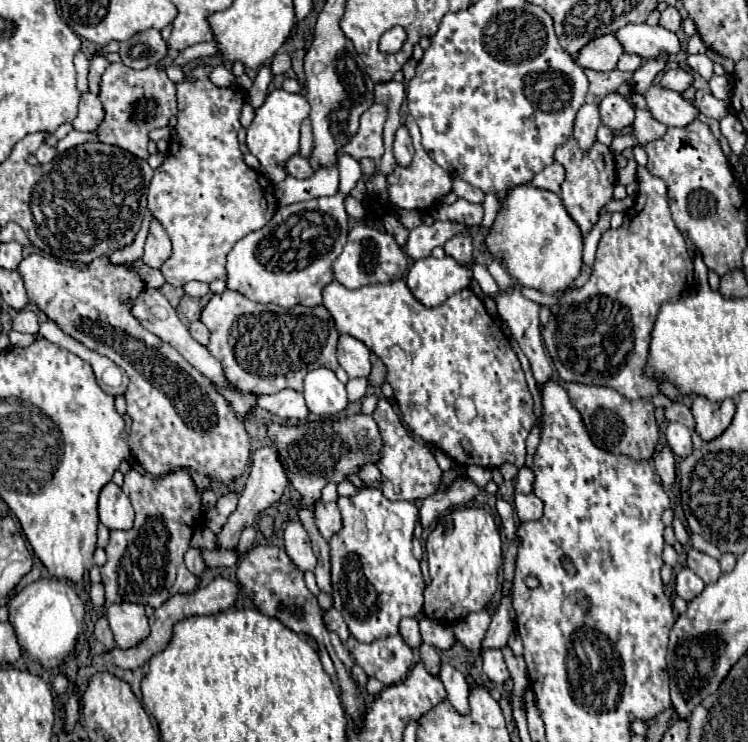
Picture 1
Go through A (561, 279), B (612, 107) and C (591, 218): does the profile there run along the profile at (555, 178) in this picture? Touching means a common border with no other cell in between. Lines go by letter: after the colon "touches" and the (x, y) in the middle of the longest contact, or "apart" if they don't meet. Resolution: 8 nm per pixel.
A: touches (544, 188)
B: apart
C: touches (564, 174)

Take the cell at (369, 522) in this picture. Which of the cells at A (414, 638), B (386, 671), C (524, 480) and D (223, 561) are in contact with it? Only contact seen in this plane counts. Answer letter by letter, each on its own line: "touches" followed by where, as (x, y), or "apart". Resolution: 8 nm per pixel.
A: touches (401, 619)
B: touches (372, 641)
C: apart
D: apart

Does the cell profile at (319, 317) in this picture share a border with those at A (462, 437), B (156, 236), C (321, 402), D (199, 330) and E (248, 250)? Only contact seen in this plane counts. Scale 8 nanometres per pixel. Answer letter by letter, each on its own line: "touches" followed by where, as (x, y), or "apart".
A: touches (332, 318)
B: apart
C: touches (314, 369)
D: touches (207, 329)
E: touches (271, 303)

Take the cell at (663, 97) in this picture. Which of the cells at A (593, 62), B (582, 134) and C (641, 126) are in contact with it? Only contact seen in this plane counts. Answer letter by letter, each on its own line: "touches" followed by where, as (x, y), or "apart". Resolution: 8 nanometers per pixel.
A: apart
B: apart
C: touches (657, 119)

